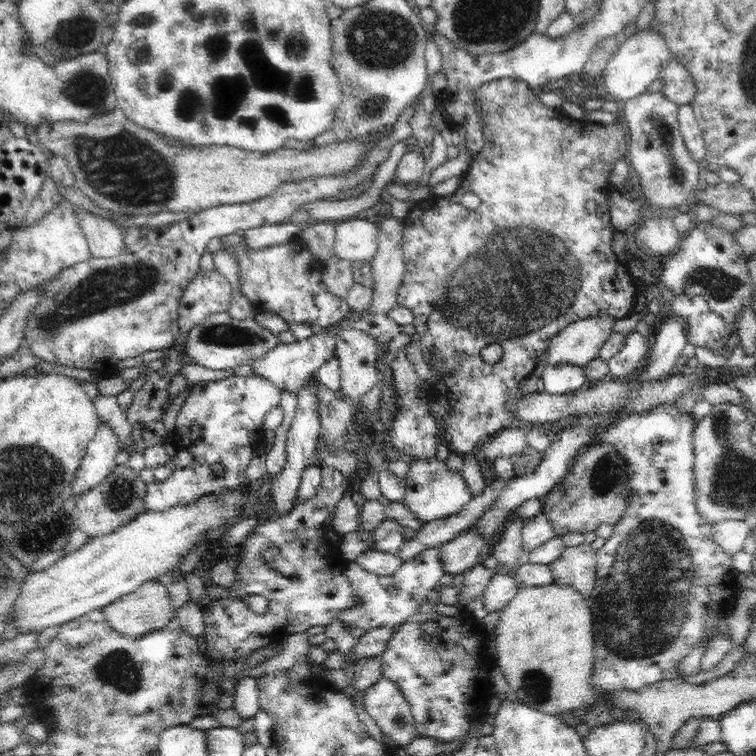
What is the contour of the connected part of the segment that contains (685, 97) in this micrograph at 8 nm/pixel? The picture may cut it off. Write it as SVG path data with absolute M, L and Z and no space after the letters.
M674 59L668 60L660 68L658 78L663 80L662 95L666 96L666 99L678 106L692 102L696 94L696 81L682 63Z

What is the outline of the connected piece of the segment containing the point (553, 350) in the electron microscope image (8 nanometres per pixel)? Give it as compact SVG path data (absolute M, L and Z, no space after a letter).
M594 316L576 320L548 340L544 350L546 368L570 363L583 368L598 357L599 350L611 335L617 321L612 316Z

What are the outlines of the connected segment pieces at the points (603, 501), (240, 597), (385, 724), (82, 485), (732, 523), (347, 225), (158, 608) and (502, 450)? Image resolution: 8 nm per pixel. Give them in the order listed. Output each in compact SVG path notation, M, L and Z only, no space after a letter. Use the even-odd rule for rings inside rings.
M608 442L592 443L579 450L569 473L542 499L543 511L562 537L568 532L596 531L602 524L616 525L628 508L628 461Z
M328 465L322 466L322 482L318 492L312 496L312 498L308 498L308 500L304 500L304 502L300 502L300 504L296 503L292 510L289 510L282 518L274 518L274 519L266 519L264 524L258 524L254 530L252 530L252 534L248 534L245 537L244 542L241 543L237 548L239 549L239 560L238 566L235 568L235 581L232 583L231 587L227 588L228 596L224 596L224 598L212 599L208 602L208 604L202 607L204 613L204 622L205 622L205 638L206 638L206 651L205 654L207 658L214 661L229 661L236 660L237 658L251 655L252 652L262 648L262 646L272 643L283 643L287 636L292 636L293 633L304 633L306 629L312 628L312 626L325 626L329 622L336 620L339 616L340 612L346 610L346 608L352 606L352 604L356 604L357 596L356 591L352 590L352 581L348 580L348 575L346 575L346 568L348 568L348 564L350 561L344 558L344 555L341 554L341 550L339 547L334 545L330 545L326 538L324 538L324 532L327 529L325 526L325 522L330 516L330 510L336 508L337 504L340 502L340 499L344 496L344 481L346 476L342 474L339 470L335 468L329 467ZM274 560L280 560L280 562L284 562L284 570L286 572L292 572L292 574L282 574L278 568L272 568L270 564L274 564ZM252 594L260 594L260 596L265 596L268 601L268 610L266 612L260 612L260 614L256 614L256 612L252 611L252 608L248 607L248 603L246 598Z
M382 676L365 690L363 706L382 733L396 745L404 748L418 736L411 707L391 680Z
M99 421L95 437L88 443L76 478L72 482L72 495L77 496L92 490L117 465L116 454L120 450L118 435L108 422Z
M724 520L714 523L711 531L716 544L729 555L744 550L744 541L751 533L745 520Z
M367 219L336 223L335 256L350 263L372 261L378 250L379 226Z
M147 581L130 594L121 596L118 600L103 608L108 624L122 636L141 637L144 633L164 628L175 617L170 595L164 584L156 581Z
M511 425L500 430L496 436L486 437L477 446L481 446L481 449L478 449L478 455L482 460L484 458L494 460L524 452L528 447L528 441L526 441L526 431Z

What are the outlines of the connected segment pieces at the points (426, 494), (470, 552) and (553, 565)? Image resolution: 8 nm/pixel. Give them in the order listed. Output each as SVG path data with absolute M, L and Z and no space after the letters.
M410 458L409 470L405 478L405 497L403 503L416 515L421 524L442 520L458 514L472 500L473 494L465 482L463 471L450 470L446 461L430 458Z
M462 531L450 542L440 548L442 567L447 574L462 574L474 565L478 565L480 550L485 545L484 537L476 531Z
M590 543L566 547L560 556L549 564L554 583L568 585L589 597L596 582L596 552Z

